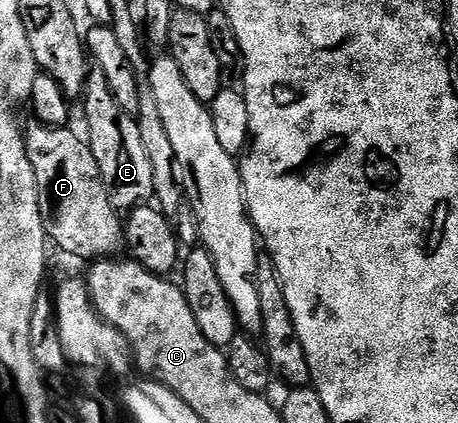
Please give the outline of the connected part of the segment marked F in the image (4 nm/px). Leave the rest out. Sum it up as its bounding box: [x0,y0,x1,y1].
[26,123,124,263]

